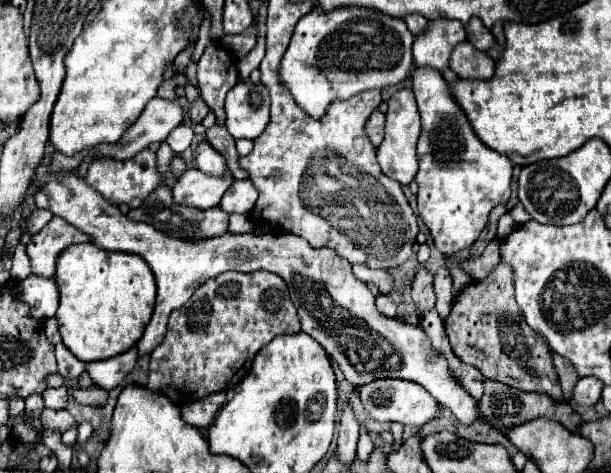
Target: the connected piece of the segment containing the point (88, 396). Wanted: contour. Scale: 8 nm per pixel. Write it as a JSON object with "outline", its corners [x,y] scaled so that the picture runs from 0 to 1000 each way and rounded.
{"outline":[[[144,820],[141,829],[118,825],[115,829],[115,841],[121,841],[131,854],[154,854],[154,858],[160,858],[164,850],[170,850],[177,841],[177,829],[167,829],[164,820]]]}

